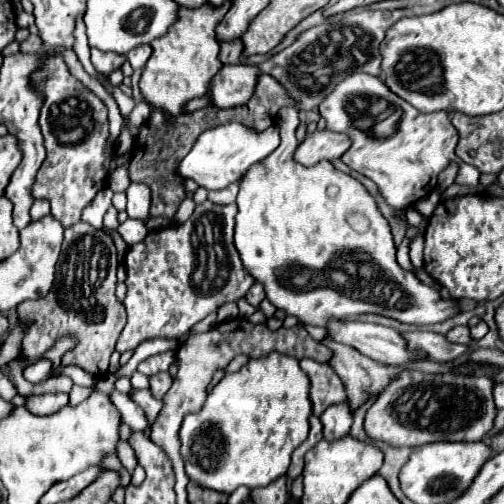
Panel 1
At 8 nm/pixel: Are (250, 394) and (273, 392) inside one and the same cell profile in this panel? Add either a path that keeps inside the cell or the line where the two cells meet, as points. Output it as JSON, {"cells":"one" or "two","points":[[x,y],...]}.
{"cells":"one","points":[[261,391]]}

